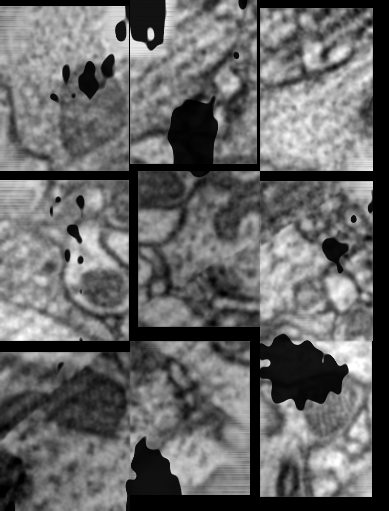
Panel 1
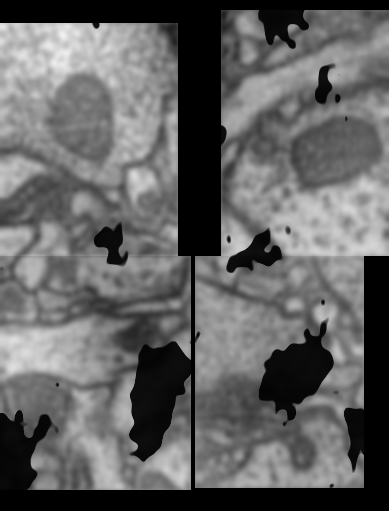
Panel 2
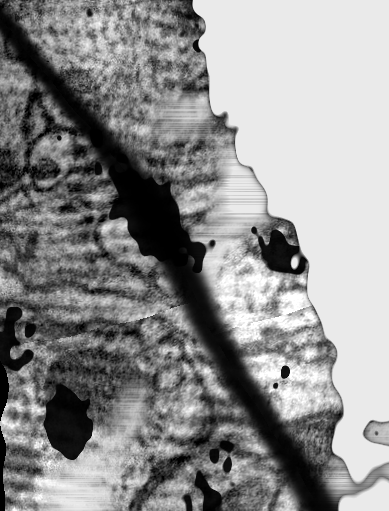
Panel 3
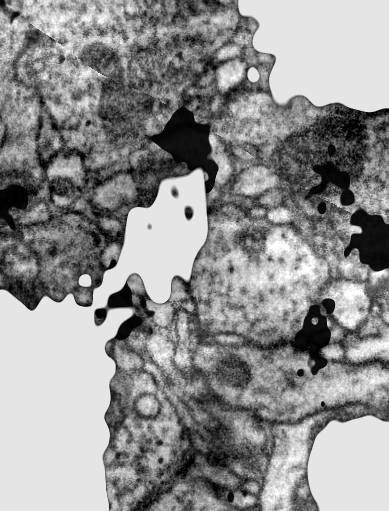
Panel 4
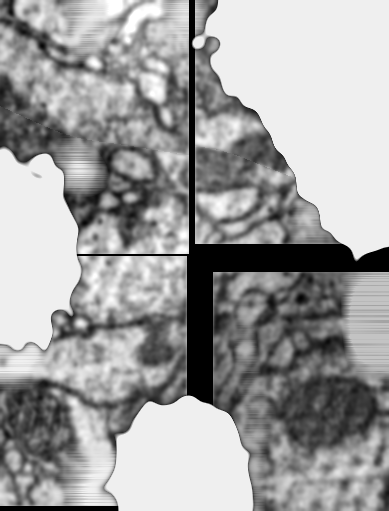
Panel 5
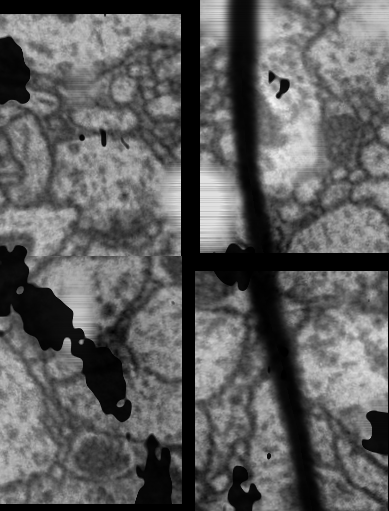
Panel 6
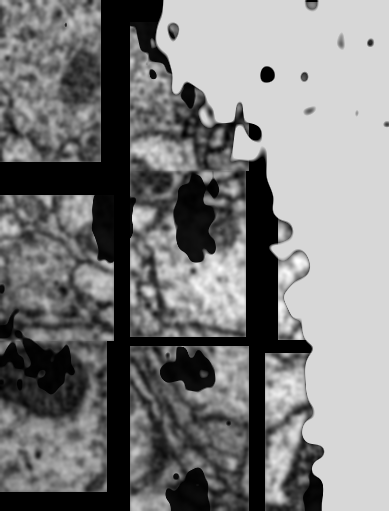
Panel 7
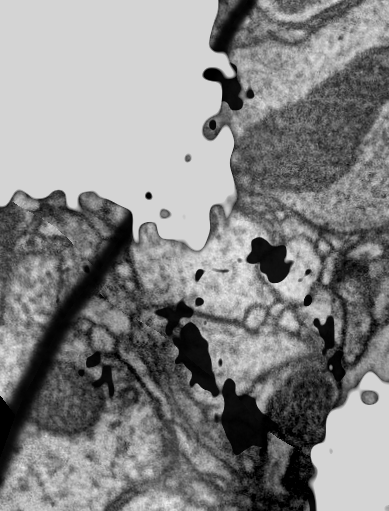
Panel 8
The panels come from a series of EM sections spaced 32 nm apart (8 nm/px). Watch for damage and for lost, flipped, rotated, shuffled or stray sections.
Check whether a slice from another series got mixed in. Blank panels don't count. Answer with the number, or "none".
6

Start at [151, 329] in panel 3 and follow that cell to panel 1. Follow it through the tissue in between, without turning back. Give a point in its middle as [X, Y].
[129, 364]

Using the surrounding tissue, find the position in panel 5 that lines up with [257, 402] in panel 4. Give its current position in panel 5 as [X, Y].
[124, 383]

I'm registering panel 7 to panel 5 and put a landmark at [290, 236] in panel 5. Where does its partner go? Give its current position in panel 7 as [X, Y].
[66, 277]

